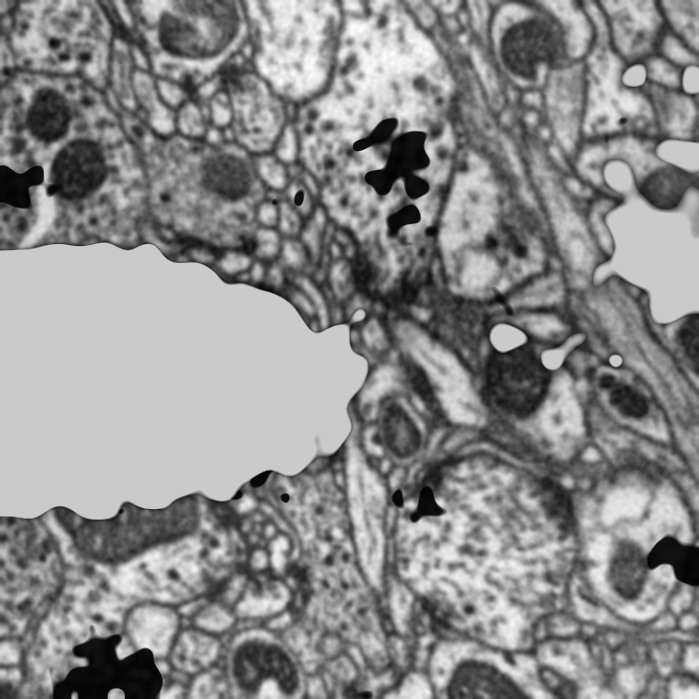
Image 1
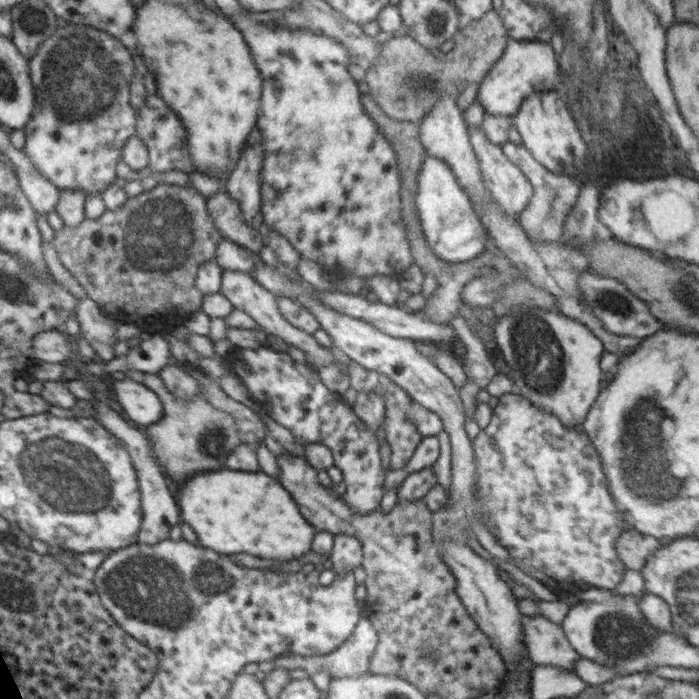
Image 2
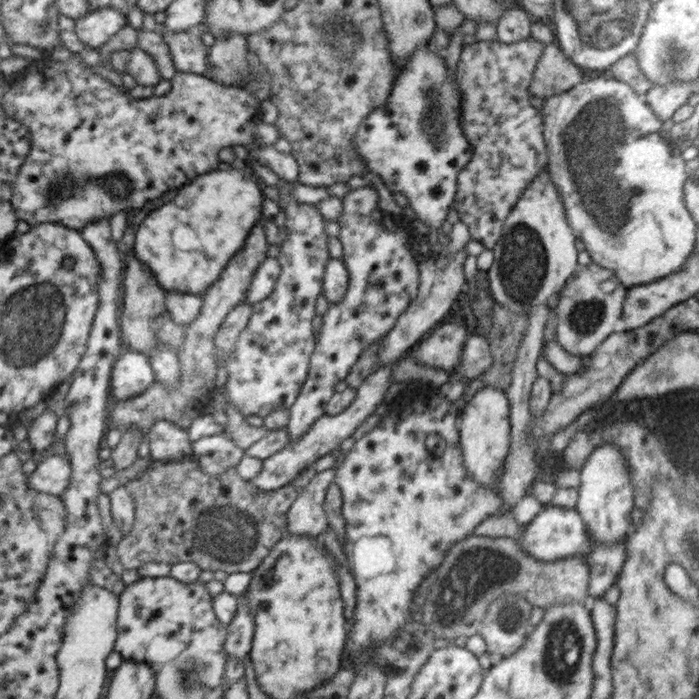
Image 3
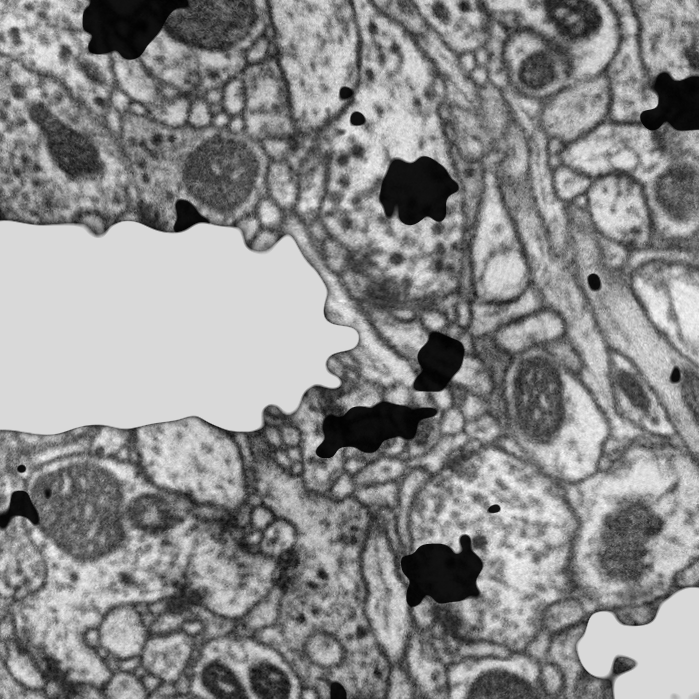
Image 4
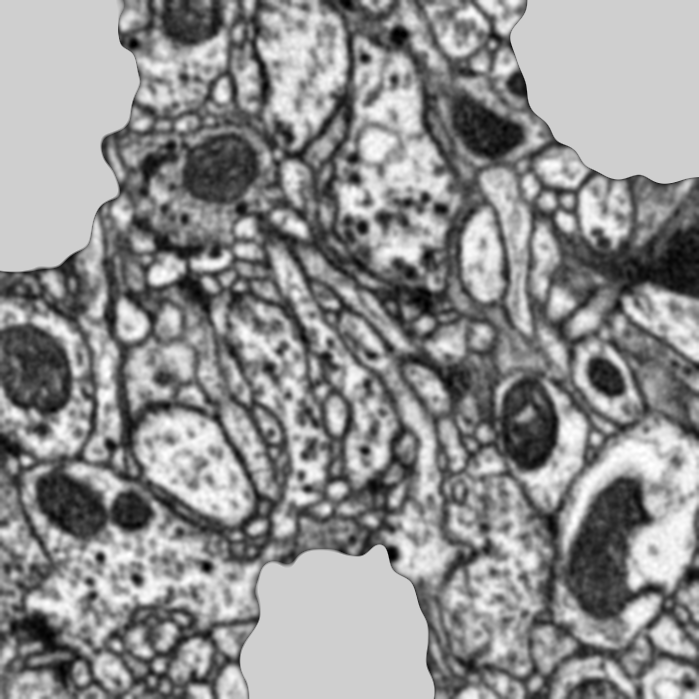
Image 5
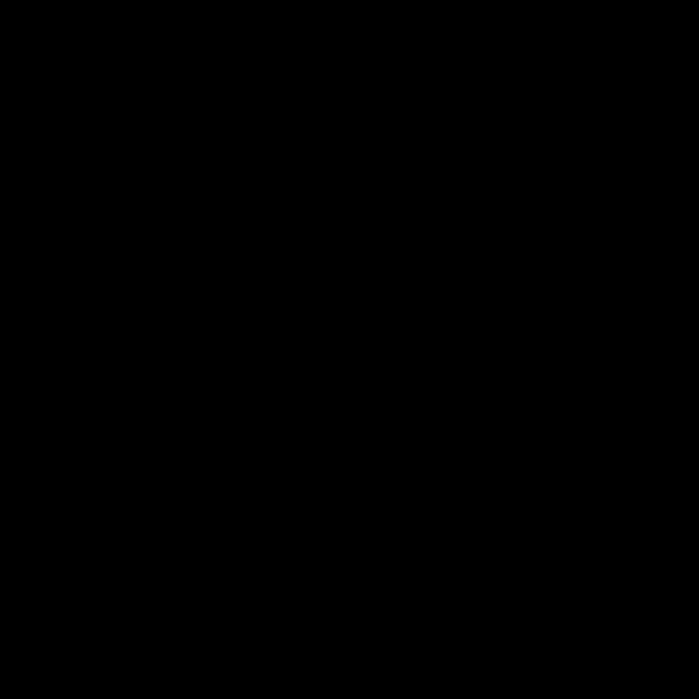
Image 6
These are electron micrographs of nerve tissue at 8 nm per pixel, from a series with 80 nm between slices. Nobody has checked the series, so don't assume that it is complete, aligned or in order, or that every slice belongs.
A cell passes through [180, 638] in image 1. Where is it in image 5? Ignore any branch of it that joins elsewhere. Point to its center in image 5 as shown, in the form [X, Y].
[193, 659]

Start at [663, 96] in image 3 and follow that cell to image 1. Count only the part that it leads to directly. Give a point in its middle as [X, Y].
[698, 659]

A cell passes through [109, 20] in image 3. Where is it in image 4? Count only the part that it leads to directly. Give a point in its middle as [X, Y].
[88, 512]

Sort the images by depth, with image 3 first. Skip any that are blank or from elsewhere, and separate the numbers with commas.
3, 5, 2, 4, 1

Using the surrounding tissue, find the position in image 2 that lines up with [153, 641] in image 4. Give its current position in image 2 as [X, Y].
[279, 695]

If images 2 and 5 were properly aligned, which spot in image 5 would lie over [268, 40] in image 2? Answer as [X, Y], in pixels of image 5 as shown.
[368, 36]

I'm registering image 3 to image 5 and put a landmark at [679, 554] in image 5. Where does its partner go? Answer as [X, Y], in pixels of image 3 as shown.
[670, 162]

